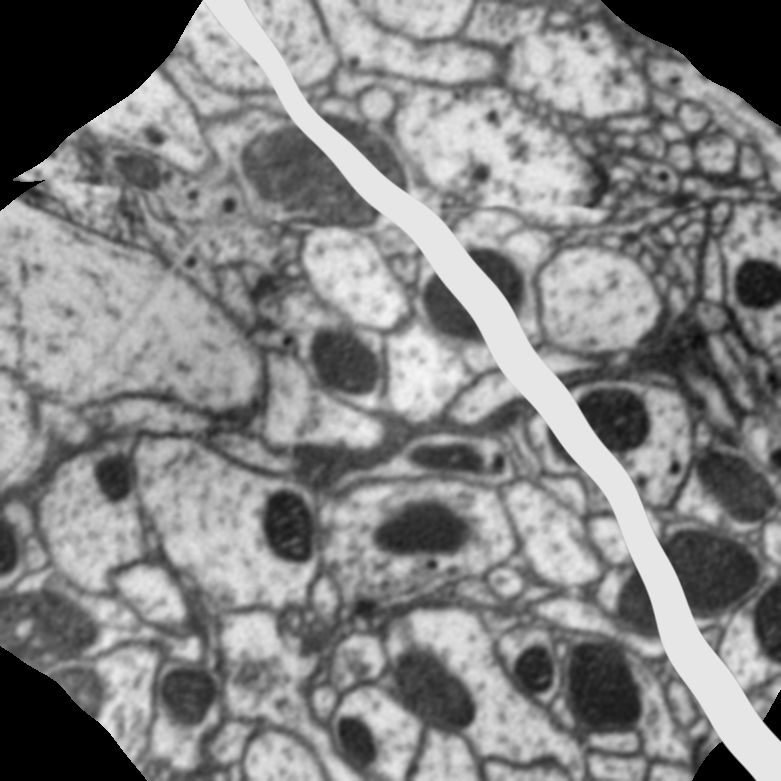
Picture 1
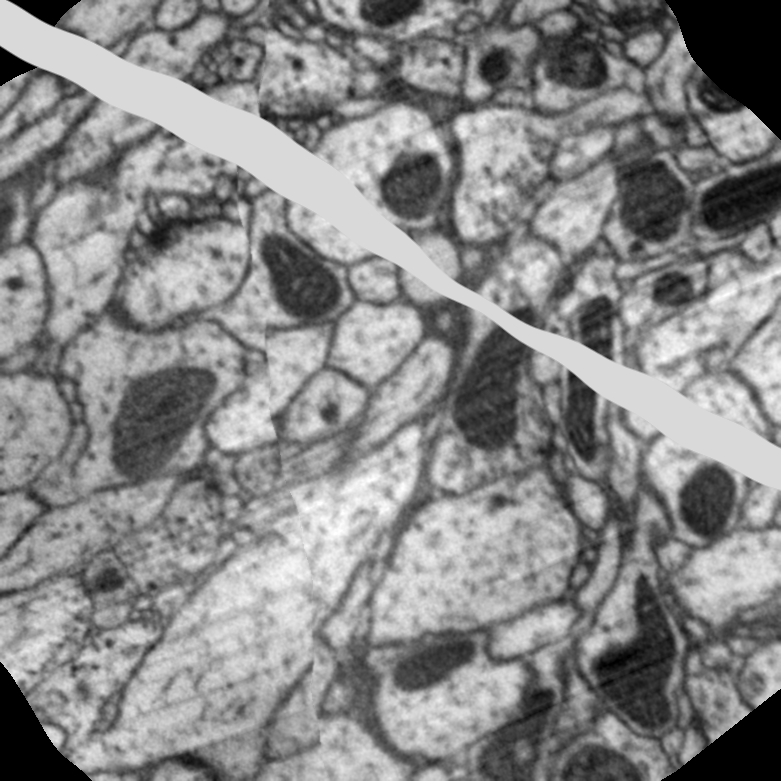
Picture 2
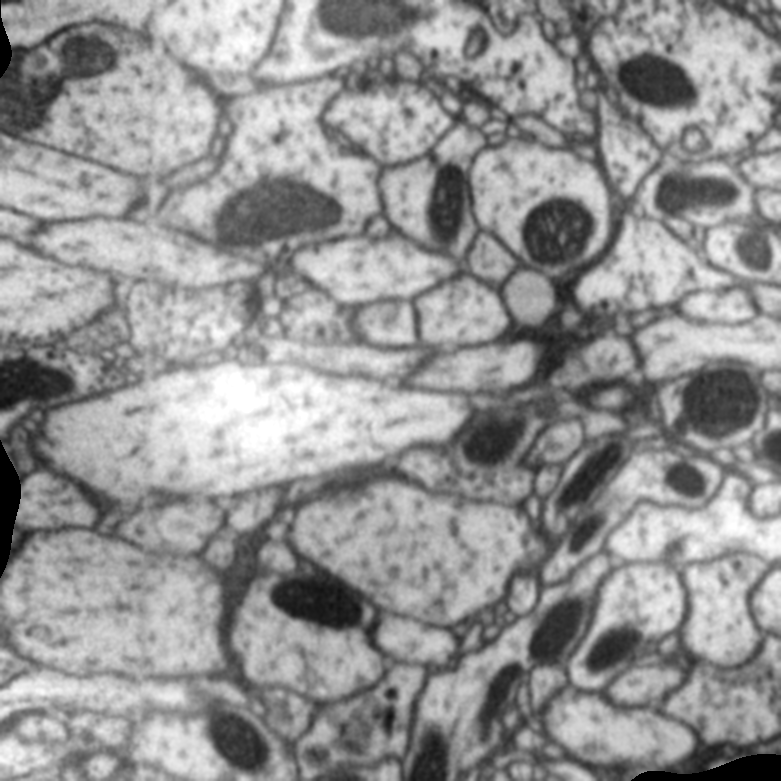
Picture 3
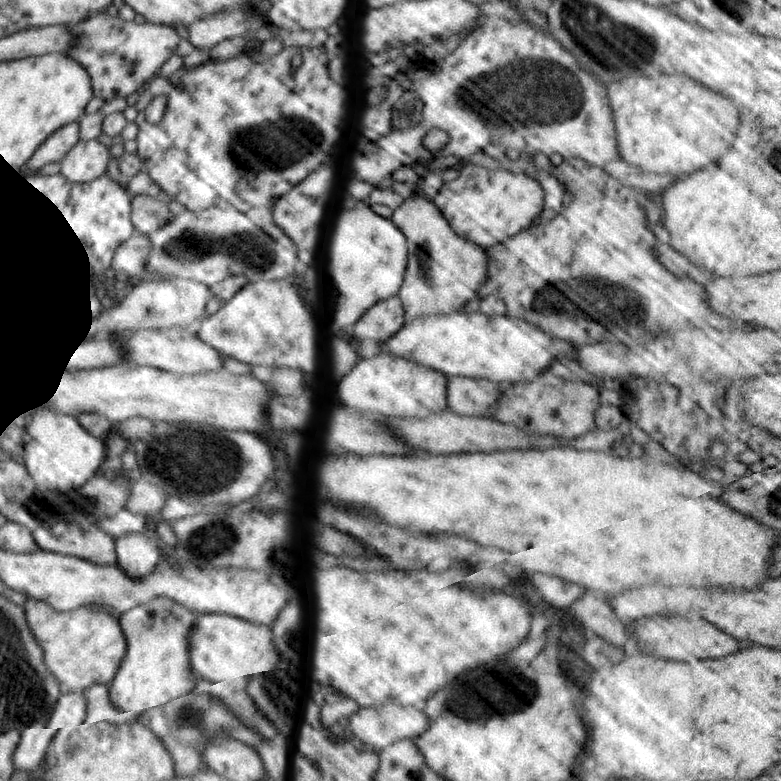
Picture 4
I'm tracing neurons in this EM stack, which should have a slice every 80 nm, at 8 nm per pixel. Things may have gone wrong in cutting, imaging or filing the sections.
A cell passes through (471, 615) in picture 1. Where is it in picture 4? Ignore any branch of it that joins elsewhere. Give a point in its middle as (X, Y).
(66, 582)

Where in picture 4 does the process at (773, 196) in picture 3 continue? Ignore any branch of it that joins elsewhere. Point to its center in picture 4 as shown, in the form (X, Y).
(130, 256)

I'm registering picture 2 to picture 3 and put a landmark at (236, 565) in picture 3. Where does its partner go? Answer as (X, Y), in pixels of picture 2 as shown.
(364, 683)

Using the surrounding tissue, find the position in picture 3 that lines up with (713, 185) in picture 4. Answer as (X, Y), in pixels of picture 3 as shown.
(186, 86)

